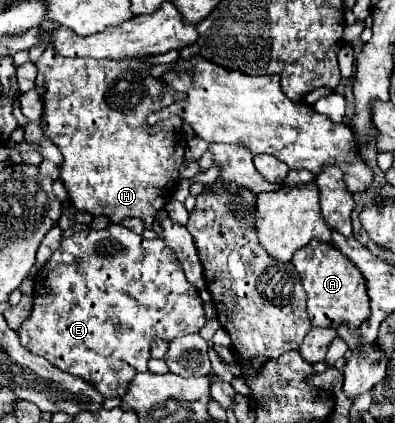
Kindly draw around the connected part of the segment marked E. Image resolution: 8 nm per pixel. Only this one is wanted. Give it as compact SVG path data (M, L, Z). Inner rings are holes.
M108 225L106 229L102 231L94 231L94 229L88 229L88 231L80 231L80 233L74 233L66 239L62 239L60 243L60 249L54 251L54 255L50 257L50 261L42 267L42 271L38 273L36 281L34 281L34 307L32 307L32 313L30 317L20 325L18 329L18 337L20 337L20 343L22 347L26 347L30 353L34 355L40 355L44 359L48 359L54 367L74 375L74 377L80 377L84 379L86 383L90 383L96 391L100 391L100 395L104 399L108 397L122 397L126 393L126 387L130 385L132 377L136 373L142 373L142 371L148 371L148 359L150 359L150 343L154 339L166 339L166 341L172 341L174 337L182 337L182 335L190 335L190 333L198 333L206 323L206 315L204 315L204 307L202 307L202 299L198 297L196 289L188 283L188 279L184 277L184 271L182 271L182 265L180 261L176 259L174 251L170 247L166 247L166 243L162 239L144 239L142 235L136 235L132 233L130 229L122 227L122 225Z

